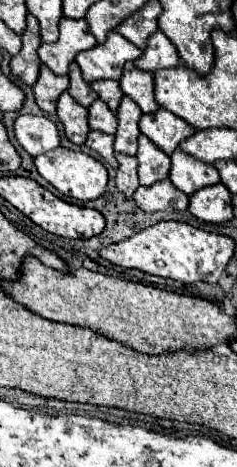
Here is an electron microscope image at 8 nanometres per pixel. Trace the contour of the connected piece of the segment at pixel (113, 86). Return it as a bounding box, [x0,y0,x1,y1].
[91,79,123,111]

